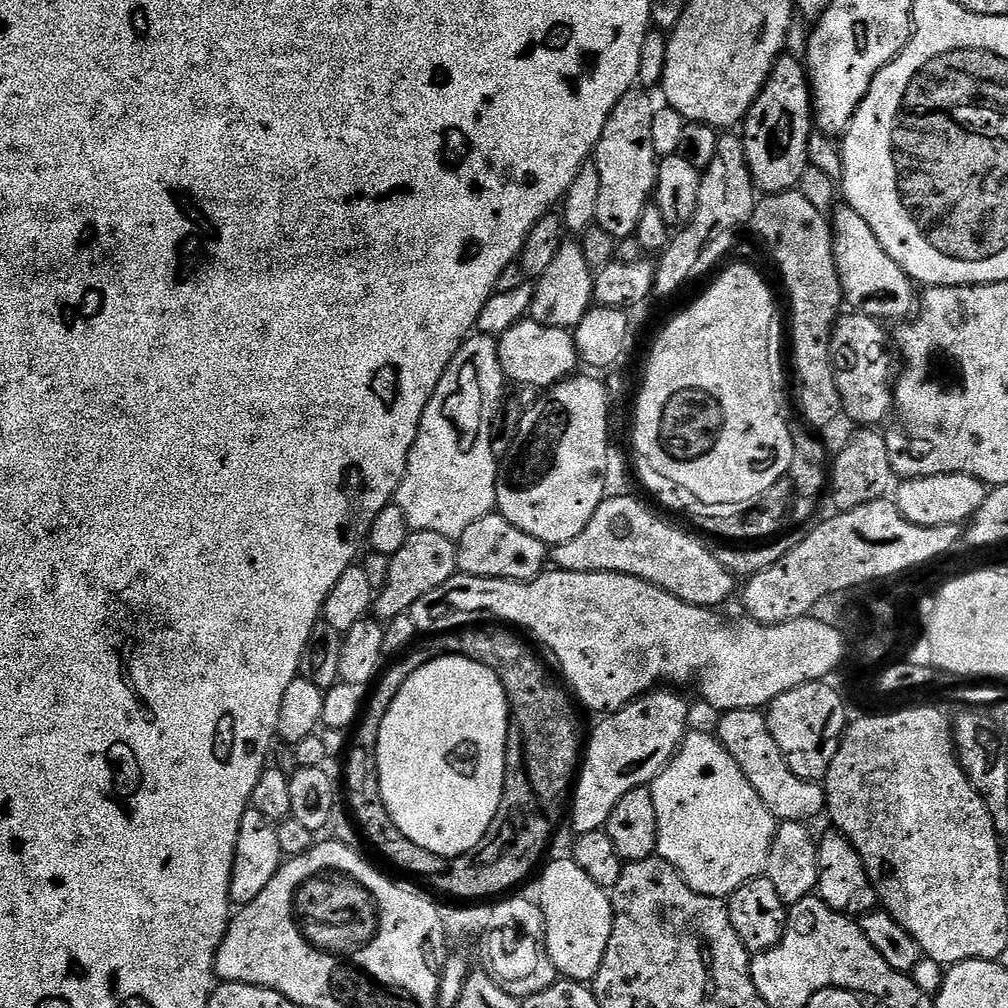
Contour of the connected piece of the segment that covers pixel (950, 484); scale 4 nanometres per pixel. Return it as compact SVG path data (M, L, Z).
M951 472L937 476L913 476L901 479L894 488L894 503L902 515L918 526L963 525L980 509L988 494L989 489L978 478L961 472Z

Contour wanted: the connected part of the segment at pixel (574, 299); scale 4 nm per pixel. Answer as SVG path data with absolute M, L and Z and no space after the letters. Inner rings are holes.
M565 239L561 243L558 254L554 254L550 266L546 266L546 274L542 274L535 281L530 309L531 319L537 320L539 324L569 330L575 329L576 324L582 322L582 318L594 304L592 298L594 269L586 262L579 243L571 239Z

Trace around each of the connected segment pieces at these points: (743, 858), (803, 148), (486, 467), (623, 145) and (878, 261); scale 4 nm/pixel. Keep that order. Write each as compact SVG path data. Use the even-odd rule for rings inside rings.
M689 731L669 764L656 776L650 787L654 798L654 814L658 814L657 853L680 871L680 876L698 894L731 896L738 886L753 880L768 867L772 837L776 835L778 821L766 810L762 798L746 782L746 774L730 758L727 750L711 731Z
M787 54L781 55L770 70L756 101L750 106L747 116L742 121L742 139L748 169L752 182L761 193L791 192L799 185L802 174L810 165L808 161L808 140L814 133L814 113L812 111L812 90L808 82L805 65Z
M473 334L460 345L458 354L446 366L446 374L438 382L422 422L418 426L418 438L406 462L406 474L398 486L394 503L406 514L406 522L412 532L433 532L459 541L460 535L478 518L493 515L496 508L496 478L498 457L492 452L492 426L498 409L505 399L506 377L498 358L498 343L491 336Z
M633 86L629 92L622 94L622 98L618 98L618 106L610 110L610 118L606 118L602 138L596 143L594 162L602 178L596 223L617 242L636 234L638 218L642 216L642 210L653 199L656 191L658 157L650 129L657 105L652 104L647 94L649 93L640 86Z
M840 202L831 209L830 223L834 266L838 270L843 303L851 311L861 312L881 322L900 322L911 317L918 304L914 282L904 273L902 266L882 250L882 242L874 238L874 230L870 230L866 218L862 218L862 214L848 203Z

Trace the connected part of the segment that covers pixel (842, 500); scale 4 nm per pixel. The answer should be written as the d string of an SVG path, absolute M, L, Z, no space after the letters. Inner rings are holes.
M864 426L849 438L830 464L830 496L836 512L849 512L854 506L885 499L894 484L894 473L888 447L875 427Z

